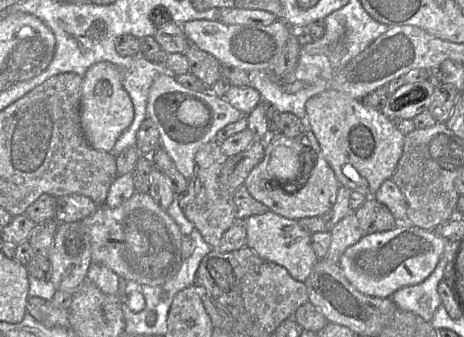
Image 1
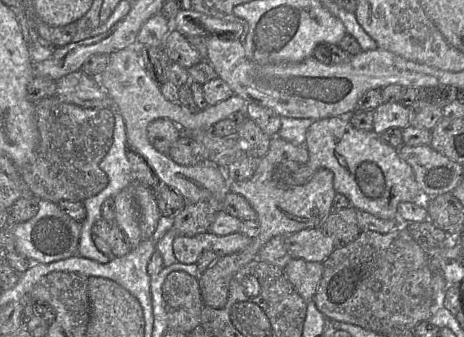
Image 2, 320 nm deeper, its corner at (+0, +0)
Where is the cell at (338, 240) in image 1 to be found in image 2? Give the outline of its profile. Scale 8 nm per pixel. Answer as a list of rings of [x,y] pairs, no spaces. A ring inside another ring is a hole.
[[[320,227],[303,229],[286,236],[285,247],[291,258],[322,263],[336,248]]]

